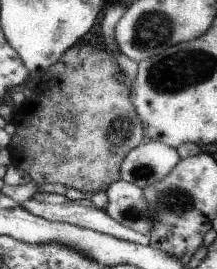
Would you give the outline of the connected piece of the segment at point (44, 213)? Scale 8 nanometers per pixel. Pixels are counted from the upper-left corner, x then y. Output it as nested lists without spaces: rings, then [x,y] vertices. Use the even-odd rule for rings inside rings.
[[[28,199],[19,202],[21,210],[27,210],[27,213],[51,222],[63,222],[71,226],[79,226],[87,230],[93,230],[107,236],[113,236],[119,240],[141,244],[141,246],[150,245],[148,234],[139,234],[119,222],[115,222],[105,210],[99,210],[90,201],[86,202],[65,202],[65,204],[47,204],[37,202],[34,199]]]

